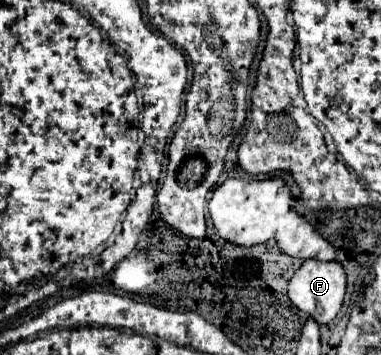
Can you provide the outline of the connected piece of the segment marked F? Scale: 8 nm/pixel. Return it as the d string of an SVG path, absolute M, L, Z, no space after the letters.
M306 259L300 265L300 269L294 273L294 277L290 279L290 285L288 285L288 297L290 297L292 305L298 307L300 311L308 313L310 317L318 319L318 323L322 323L322 325L330 323L338 315L344 293L346 293L346 271L340 261Z

